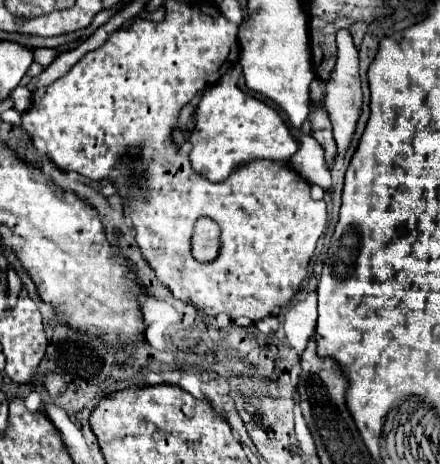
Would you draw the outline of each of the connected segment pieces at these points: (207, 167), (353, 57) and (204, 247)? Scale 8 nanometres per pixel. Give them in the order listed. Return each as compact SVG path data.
M226 73L216 85L206 89L194 113L194 131L190 135L192 169L208 181L224 181L236 167L254 159L290 159L298 143L290 135L282 117L266 103L242 93L236 85L238 73Z
M340 29L336 35L336 43L338 43L338 57L336 57L336 65L330 73L330 79L326 81L326 95L324 95L324 109L330 115L332 127L334 127L334 139L338 145L338 153L342 155L350 141L352 135L356 131L356 121L360 117L360 107L362 107L362 89L360 89L360 77L358 77L358 49L352 41L350 31Z
M198 217L192 235L192 253L198 261L212 261L218 255L220 229L210 217Z

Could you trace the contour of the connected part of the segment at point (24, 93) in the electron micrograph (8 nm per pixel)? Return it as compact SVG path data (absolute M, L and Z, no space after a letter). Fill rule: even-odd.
M17 86L10 92L9 97L13 99L16 111L24 111L32 105L32 93L27 87Z

